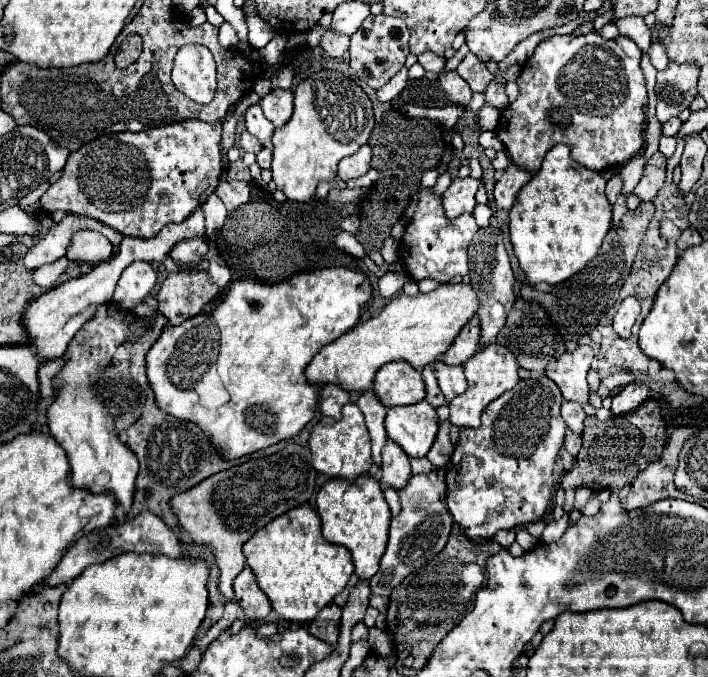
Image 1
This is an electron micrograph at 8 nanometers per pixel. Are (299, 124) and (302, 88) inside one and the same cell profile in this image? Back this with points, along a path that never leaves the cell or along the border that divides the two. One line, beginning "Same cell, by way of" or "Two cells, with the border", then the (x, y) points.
Same cell, by way of (296, 123)

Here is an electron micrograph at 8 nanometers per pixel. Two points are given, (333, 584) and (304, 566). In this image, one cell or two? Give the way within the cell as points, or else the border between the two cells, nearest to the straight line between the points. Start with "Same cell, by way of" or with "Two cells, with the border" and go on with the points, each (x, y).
Same cell, by way of (318, 579)

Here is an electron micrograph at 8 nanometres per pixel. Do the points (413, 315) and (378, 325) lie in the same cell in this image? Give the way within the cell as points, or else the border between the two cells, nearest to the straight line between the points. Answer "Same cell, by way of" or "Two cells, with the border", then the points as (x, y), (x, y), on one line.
Same cell, by way of (396, 329)

